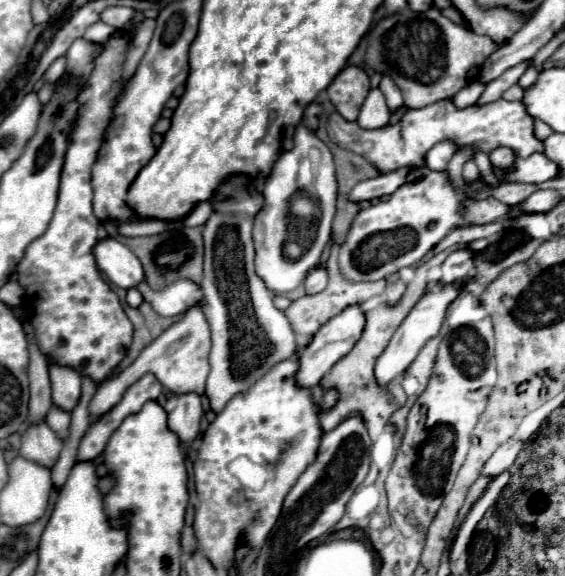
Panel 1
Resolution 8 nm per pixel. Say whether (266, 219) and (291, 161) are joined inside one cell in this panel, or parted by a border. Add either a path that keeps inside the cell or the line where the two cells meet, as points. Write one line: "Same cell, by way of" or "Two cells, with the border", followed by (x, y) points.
Same cell, by way of (282, 192)

